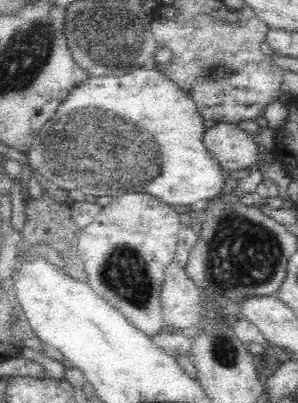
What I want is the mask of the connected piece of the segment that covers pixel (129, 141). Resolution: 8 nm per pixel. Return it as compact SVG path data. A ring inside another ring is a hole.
M142 67L123 74L122 76L88 76L88 80L84 80L82 84L78 84L74 90L70 90L70 94L66 96L66 100L58 107L54 116L47 120L42 125L40 132L36 134L32 148L26 152L28 163L30 163L32 169L38 171L44 178L51 180L54 184L60 186L64 190L80 190L86 194L92 194L92 196L116 196L134 193L134 192L147 192L152 196L155 196L158 200L165 202L166 204L178 204L178 205L194 205L204 202L206 200L212 200L220 194L222 190L226 176L230 175L224 168L220 167L216 157L208 151L208 147L204 145L202 136L206 127L204 127L204 118L198 112L196 103L178 86L173 83L172 80L165 76L164 71L158 71L155 68L152 70L145 70Z

